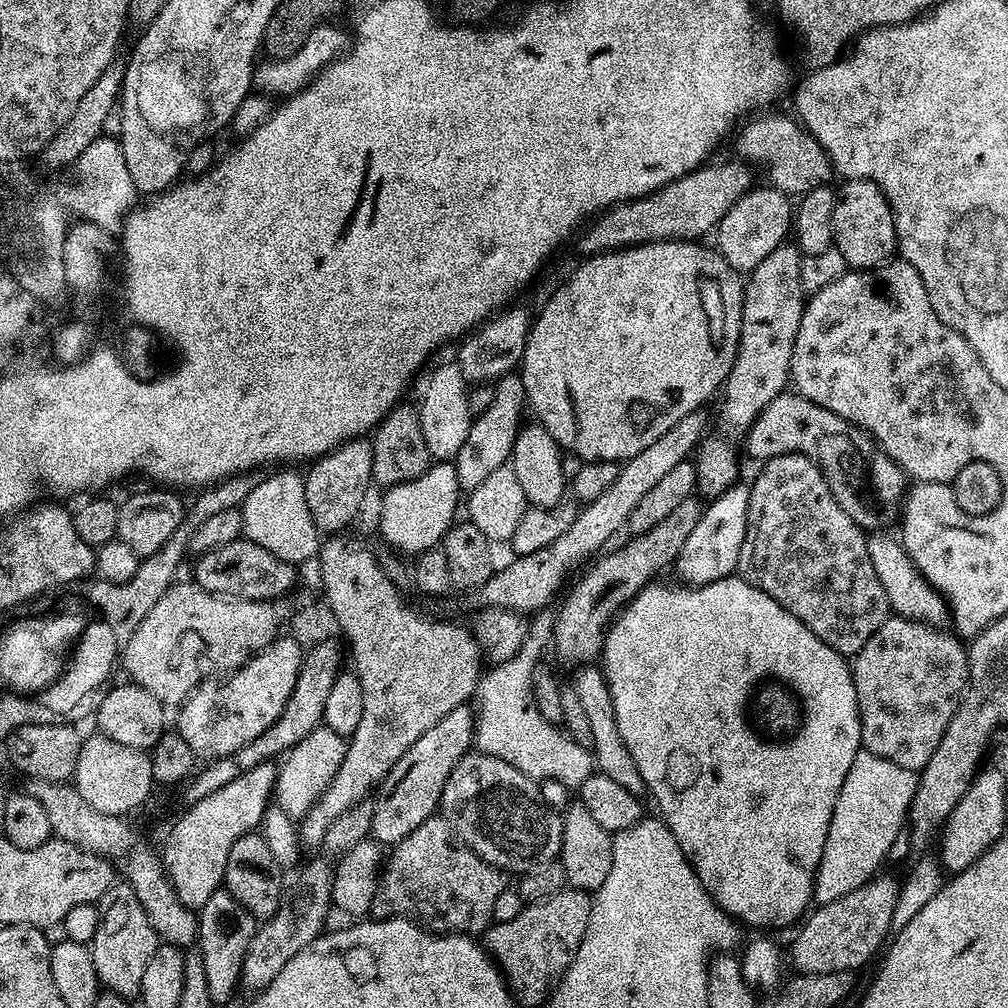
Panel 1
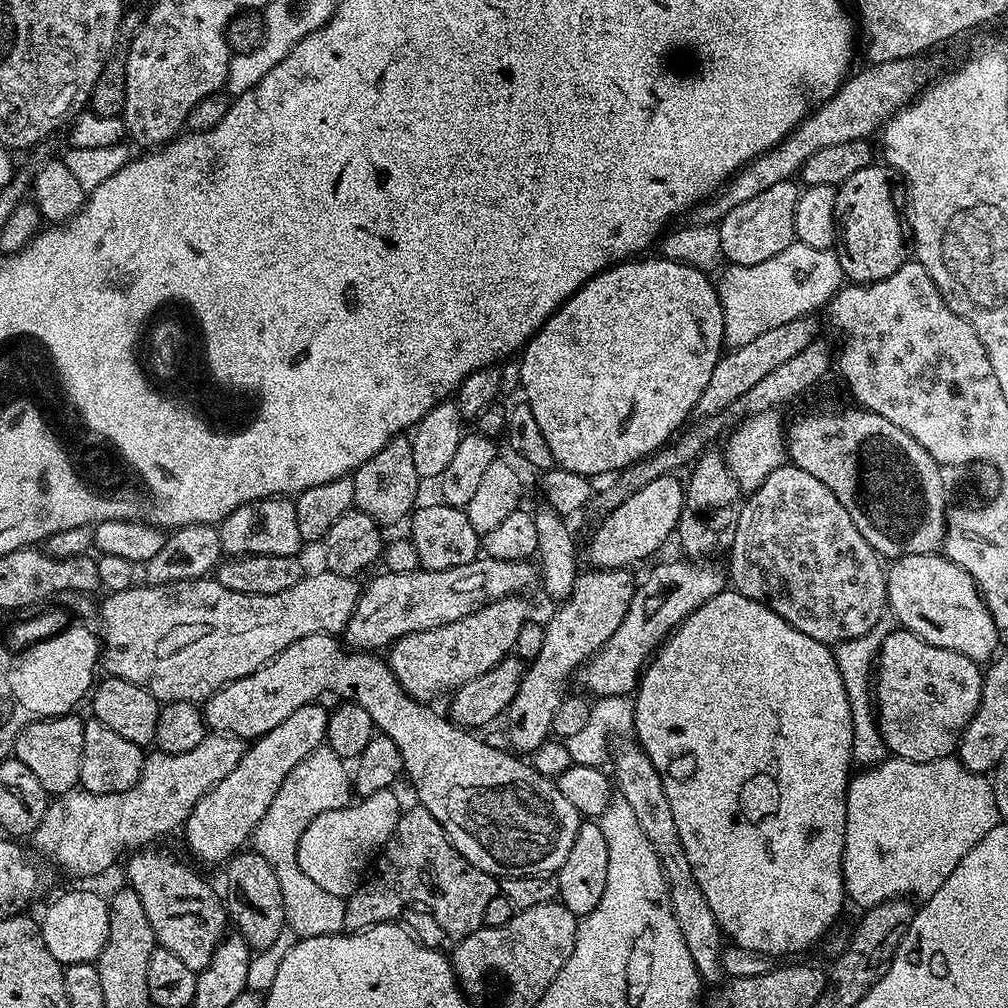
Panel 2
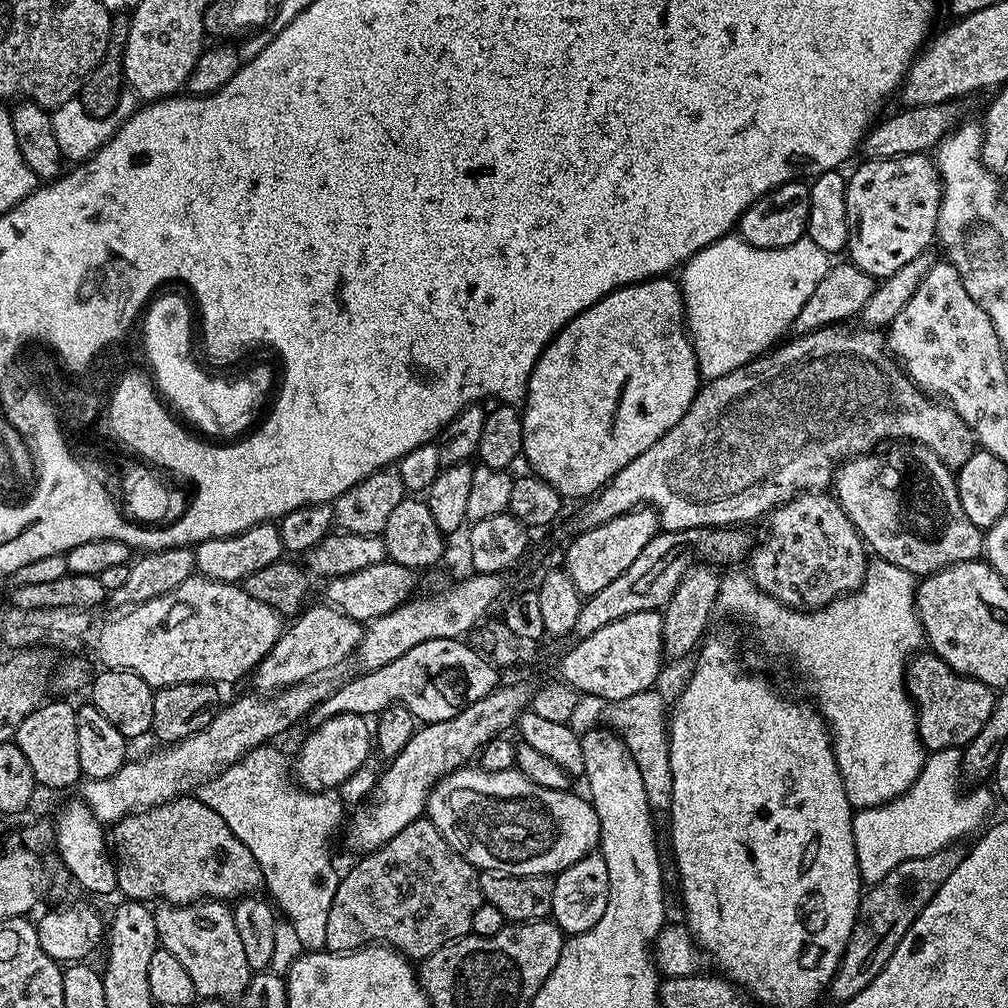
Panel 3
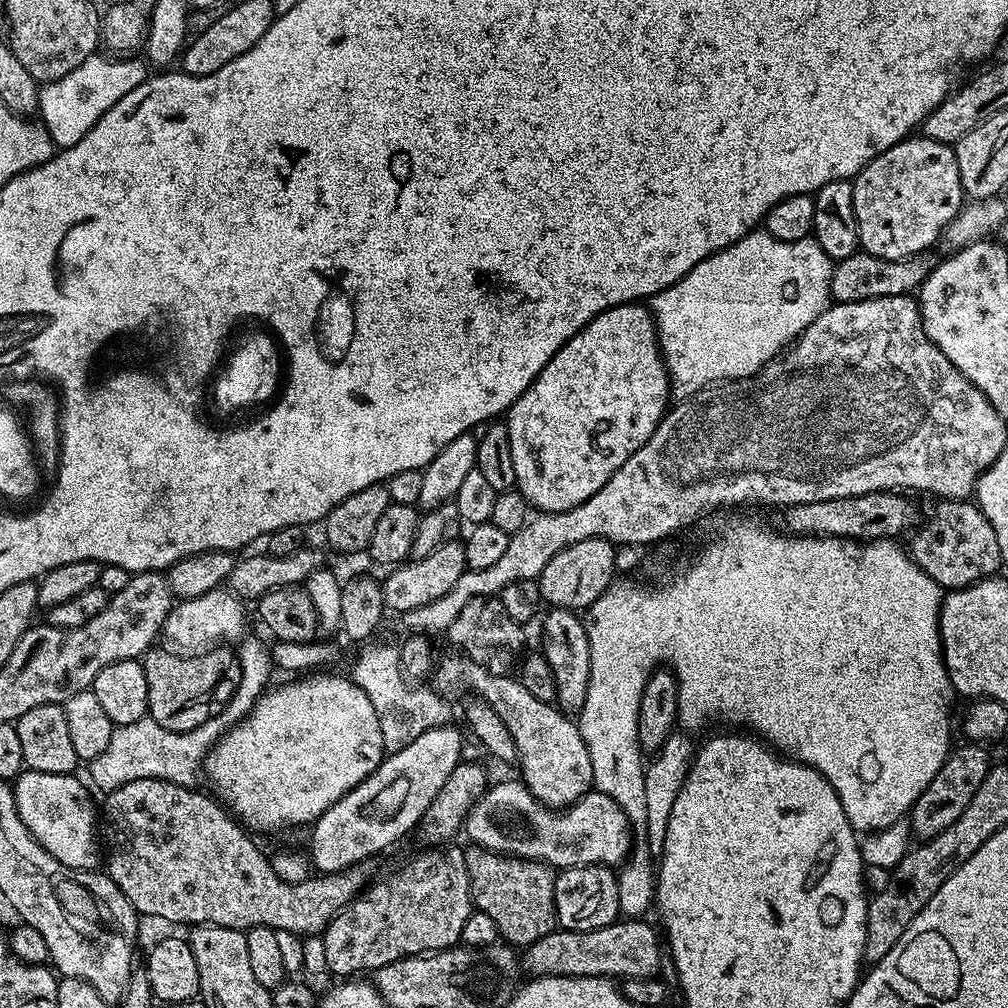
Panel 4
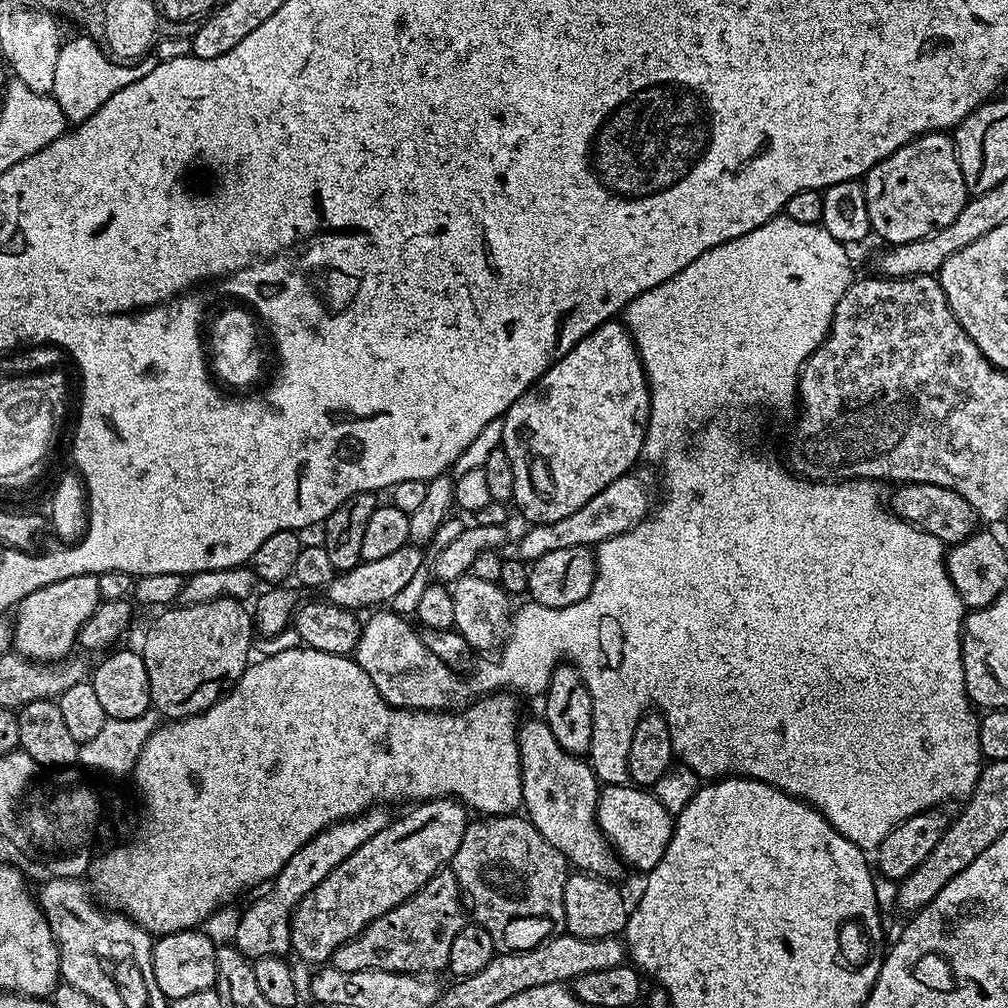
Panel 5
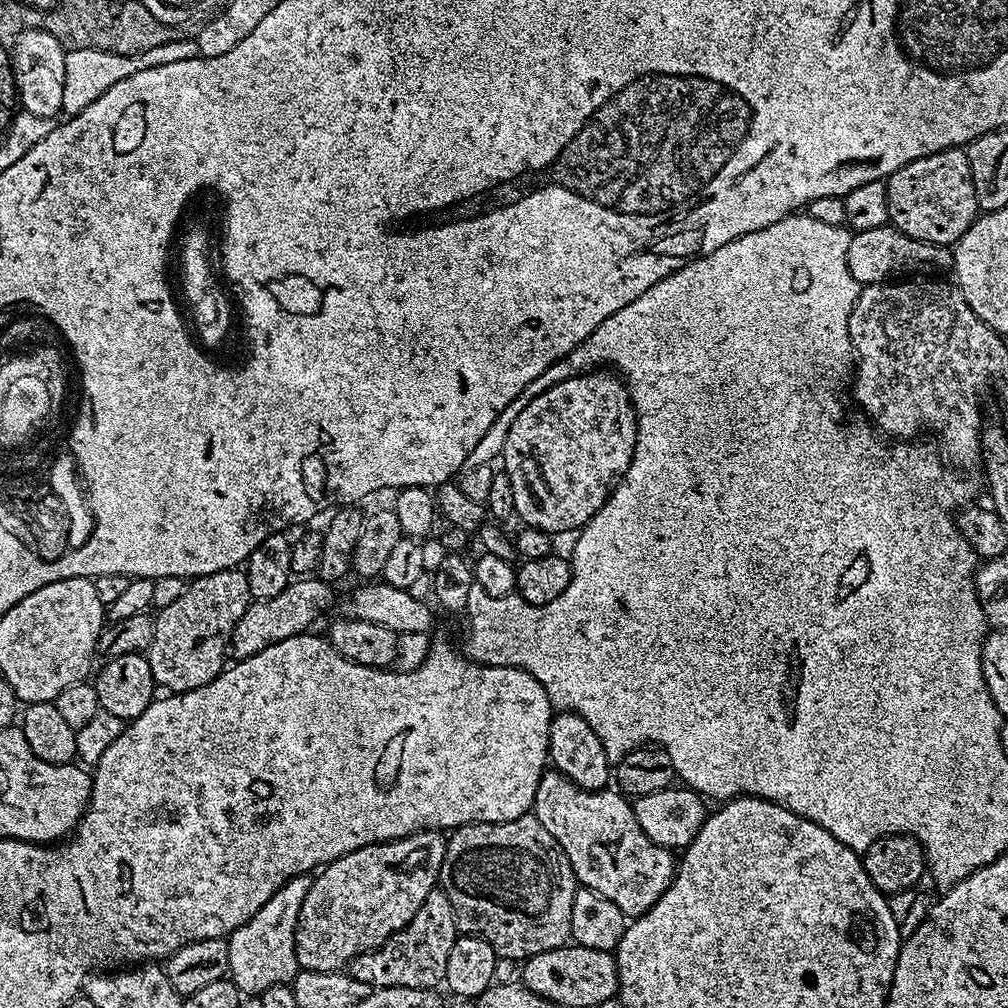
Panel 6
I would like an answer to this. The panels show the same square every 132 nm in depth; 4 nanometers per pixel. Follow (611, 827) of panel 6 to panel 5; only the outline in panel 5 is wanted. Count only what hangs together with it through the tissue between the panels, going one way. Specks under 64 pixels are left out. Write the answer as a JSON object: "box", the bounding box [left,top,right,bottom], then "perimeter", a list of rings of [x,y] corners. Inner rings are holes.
{"box":[518,718,626,882],"perimeter":[[[536,718],[536,720],[528,720],[519,725],[518,731],[520,733],[520,773],[522,774],[522,808],[526,813],[527,819],[532,821],[532,825],[538,829],[542,834],[542,838],[546,838],[546,842],[550,842],[550,846],[554,846],[560,851],[566,859],[568,859],[569,865],[573,869],[581,872],[587,872],[593,876],[600,876],[604,880],[610,880],[613,882],[619,881],[619,876],[626,871],[625,865],[622,863],[619,856],[616,855],[616,849],[612,847],[608,842],[607,836],[604,835],[600,824],[596,821],[596,807],[600,801],[600,789],[602,787],[599,780],[597,780],[591,763],[587,759],[579,756],[572,756],[566,750],[562,750],[562,746],[558,746],[557,739],[554,738],[554,734],[550,732],[550,726],[543,718]]]}

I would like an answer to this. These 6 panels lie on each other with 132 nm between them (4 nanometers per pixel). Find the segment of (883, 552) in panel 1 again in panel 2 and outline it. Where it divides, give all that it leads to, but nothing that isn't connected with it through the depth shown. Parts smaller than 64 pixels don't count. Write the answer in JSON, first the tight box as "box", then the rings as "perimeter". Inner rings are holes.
{"box":[887,554,1002,662],"perimeter":[[[943,554],[930,556],[902,556],[887,569],[888,608],[900,619],[901,629],[914,633],[930,646],[938,646],[946,650],[954,650],[958,654],[966,654],[966,658],[977,662],[988,662],[997,655],[996,647],[1000,644],[1002,633],[996,627],[990,610],[984,604],[984,597],[976,580],[962,566]]]}

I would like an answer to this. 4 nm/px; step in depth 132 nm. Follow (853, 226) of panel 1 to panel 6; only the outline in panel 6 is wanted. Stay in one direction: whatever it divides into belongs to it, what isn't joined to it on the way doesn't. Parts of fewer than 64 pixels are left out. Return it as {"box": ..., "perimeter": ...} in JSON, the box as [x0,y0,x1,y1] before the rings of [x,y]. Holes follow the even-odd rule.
{"box":[886,147,978,246],"perimeter":[[[963,147],[947,148],[938,154],[918,158],[887,177],[886,183],[888,186],[888,218],[891,227],[898,229],[899,232],[910,238],[918,238],[927,244],[952,246],[962,234],[966,234],[968,227],[976,221],[978,209],[974,182],[970,174],[968,153]]]}

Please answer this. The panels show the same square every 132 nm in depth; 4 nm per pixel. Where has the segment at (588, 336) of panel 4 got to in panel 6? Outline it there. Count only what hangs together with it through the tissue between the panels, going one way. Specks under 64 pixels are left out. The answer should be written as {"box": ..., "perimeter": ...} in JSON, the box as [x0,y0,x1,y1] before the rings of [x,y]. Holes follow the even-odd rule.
{"box":[502,370,636,534],"perimeter":[[[597,370],[595,372],[586,372],[583,376],[571,376],[568,380],[550,386],[550,390],[538,394],[538,398],[534,398],[534,402],[530,402],[530,406],[526,406],[526,410],[522,410],[522,414],[518,414],[518,418],[514,418],[514,422],[510,426],[510,434],[506,434],[506,442],[502,453],[502,461],[504,460],[502,468],[503,471],[508,473],[510,486],[514,486],[516,516],[519,519],[524,519],[523,523],[527,527],[541,528],[542,531],[549,534],[572,531],[572,533],[575,533],[583,528],[584,523],[608,501],[609,494],[618,486],[618,482],[624,477],[626,470],[630,466],[630,458],[634,454],[635,445],[636,411],[628,393],[627,383],[619,375],[608,370]]]}

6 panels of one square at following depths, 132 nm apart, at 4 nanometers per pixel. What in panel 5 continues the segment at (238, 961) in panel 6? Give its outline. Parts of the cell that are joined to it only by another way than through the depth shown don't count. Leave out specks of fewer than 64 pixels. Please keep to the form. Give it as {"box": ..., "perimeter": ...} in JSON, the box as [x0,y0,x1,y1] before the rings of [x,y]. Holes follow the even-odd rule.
{"box":[234,806,390,961],"perimeter":[[[377,806],[350,820],[337,820],[335,824],[310,838],[310,842],[302,845],[294,858],[290,858],[290,862],[286,862],[275,880],[271,881],[267,889],[269,892],[245,910],[244,917],[236,924],[234,947],[253,961],[261,960],[263,956],[284,956],[292,946],[290,917],[295,912],[296,905],[303,896],[310,894],[310,890],[314,890],[314,886],[318,886],[318,882],[322,882],[322,878],[326,878],[326,874],[330,874],[330,870],[346,862],[346,858],[350,858],[350,854],[354,854],[354,850],[358,850],[362,842],[370,842],[374,834],[378,834],[390,823],[390,816],[382,809],[383,807]]]}

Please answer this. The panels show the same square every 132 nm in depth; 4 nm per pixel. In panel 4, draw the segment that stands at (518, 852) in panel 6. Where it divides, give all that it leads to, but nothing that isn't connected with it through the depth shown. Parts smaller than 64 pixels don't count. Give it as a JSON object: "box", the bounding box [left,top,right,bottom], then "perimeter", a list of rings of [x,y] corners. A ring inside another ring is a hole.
{"box":[465,846,557,946],"perimeter":[[[475,846],[465,851],[466,870],[472,887],[475,911],[494,921],[499,935],[509,945],[527,946],[546,934],[557,931],[556,889],[557,873],[541,860],[523,860],[520,856],[503,856]]]}

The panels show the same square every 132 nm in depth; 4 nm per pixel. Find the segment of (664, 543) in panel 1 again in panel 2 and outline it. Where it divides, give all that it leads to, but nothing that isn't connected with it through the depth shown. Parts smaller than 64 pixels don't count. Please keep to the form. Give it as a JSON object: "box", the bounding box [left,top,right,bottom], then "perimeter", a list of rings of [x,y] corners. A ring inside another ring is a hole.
{"box":[506,568,638,754],"perimeter":[[[597,568],[587,571],[581,571],[577,575],[571,596],[546,620],[542,650],[538,650],[535,660],[527,665],[525,674],[520,679],[518,694],[514,694],[510,702],[506,713],[507,747],[513,753],[531,754],[553,735],[554,716],[566,699],[564,683],[571,676],[573,679],[577,669],[587,664],[588,659],[604,647],[610,634],[622,626],[622,618],[626,618],[630,610],[638,584],[637,581],[632,581],[633,573],[629,569]]]}

